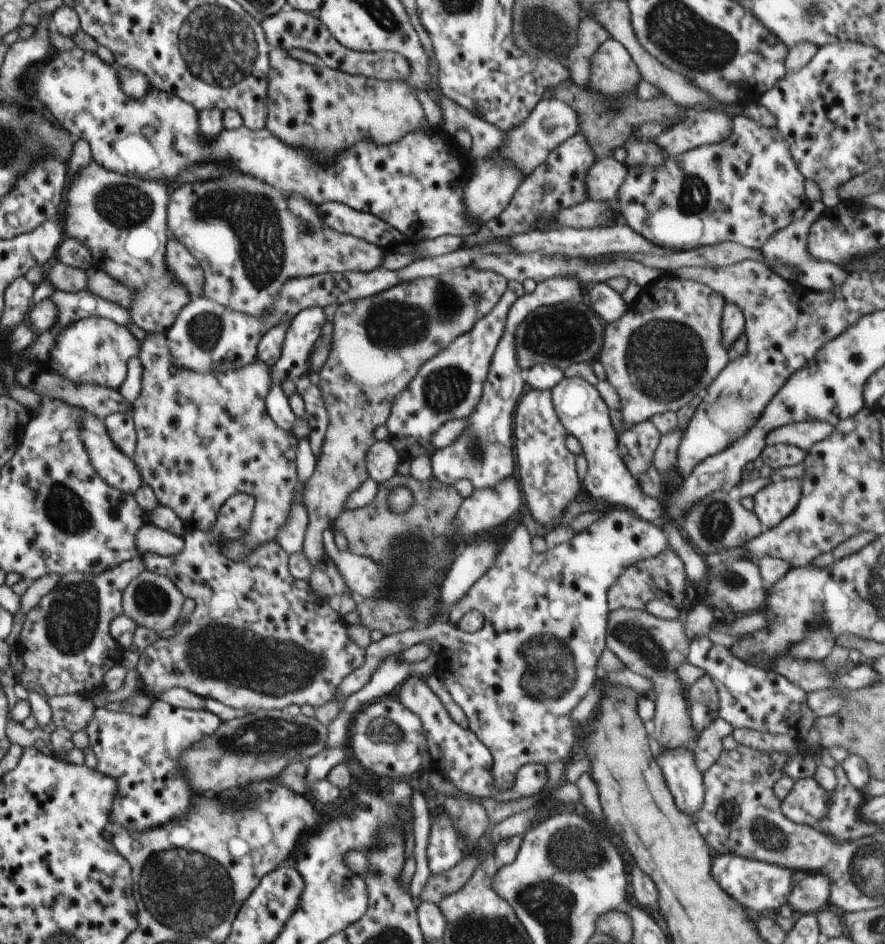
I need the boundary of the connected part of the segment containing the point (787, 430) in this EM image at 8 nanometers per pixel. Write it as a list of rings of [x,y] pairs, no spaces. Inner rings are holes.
[[[820,421],[790,423],[770,431],[765,440],[768,445],[784,443],[807,451],[814,443],[824,440],[835,425]]]

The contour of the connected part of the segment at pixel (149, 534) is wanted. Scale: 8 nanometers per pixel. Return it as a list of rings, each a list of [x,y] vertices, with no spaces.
[[[147,522],[134,535],[134,545],[142,555],[154,553],[163,557],[176,556],[185,545],[183,537],[162,530]]]

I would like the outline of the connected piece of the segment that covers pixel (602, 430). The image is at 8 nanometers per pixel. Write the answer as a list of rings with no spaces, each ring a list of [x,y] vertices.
[[[565,376],[554,388],[551,388],[551,395],[560,422],[570,435],[580,441],[588,462],[588,471],[582,483],[585,494],[600,497],[616,506],[626,506],[645,521],[654,522],[662,518],[660,502],[641,489],[639,479],[631,475],[620,456],[619,437],[610,421],[610,409],[599,395],[598,389],[583,378]]]

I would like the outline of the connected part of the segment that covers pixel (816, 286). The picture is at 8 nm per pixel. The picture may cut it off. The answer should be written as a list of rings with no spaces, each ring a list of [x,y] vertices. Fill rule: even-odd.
[[[822,200],[818,202],[807,202],[807,211],[802,219],[792,221],[786,228],[775,232],[758,251],[763,258],[770,264],[782,267],[789,267],[795,271],[797,280],[802,287],[809,288],[813,291],[832,290],[835,286],[842,284],[849,275],[844,268],[840,268],[836,263],[823,260],[816,260],[811,257],[807,238],[809,235],[810,225],[823,213],[825,204]]]

